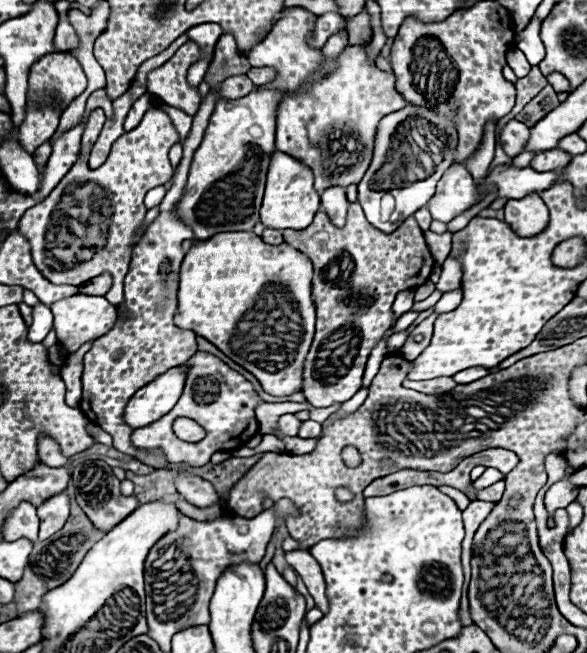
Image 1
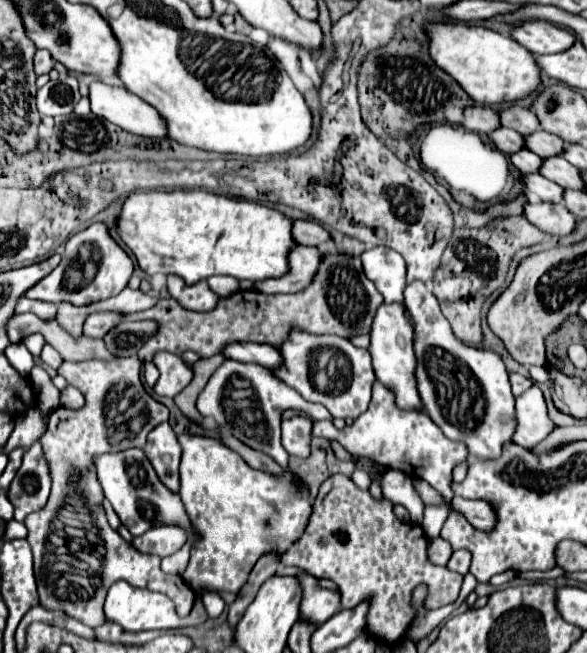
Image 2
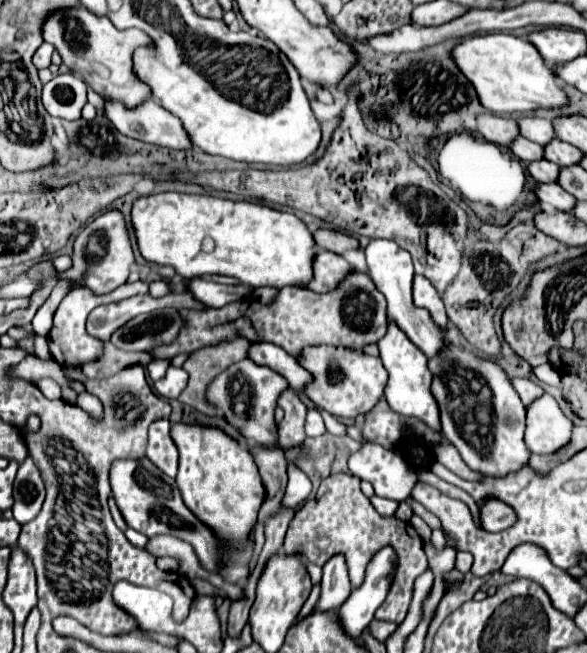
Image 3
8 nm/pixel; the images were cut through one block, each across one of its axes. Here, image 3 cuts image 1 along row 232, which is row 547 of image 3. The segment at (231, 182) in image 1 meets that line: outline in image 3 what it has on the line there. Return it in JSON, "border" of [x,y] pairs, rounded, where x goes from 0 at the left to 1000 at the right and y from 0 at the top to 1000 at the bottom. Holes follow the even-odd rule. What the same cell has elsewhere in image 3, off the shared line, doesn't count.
{"border":[[[252,701],[239,704],[194,704],[187,714],[187,747],[201,781],[208,784],[215,802],[245,821],[296,818],[330,836],[344,867],[358,876],[371,873],[371,827],[351,802],[344,802],[313,772],[296,732],[283,732]]]}

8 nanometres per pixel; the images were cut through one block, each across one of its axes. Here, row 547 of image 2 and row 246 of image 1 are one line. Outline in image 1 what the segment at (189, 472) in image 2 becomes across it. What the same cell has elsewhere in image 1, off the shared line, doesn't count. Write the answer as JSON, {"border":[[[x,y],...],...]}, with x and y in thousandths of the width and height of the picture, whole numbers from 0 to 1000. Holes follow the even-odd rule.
{"border":[[[375,355],[354,368],[330,371],[307,410],[300,490],[307,502],[330,502],[337,515],[348,515],[388,548],[429,570],[450,600],[463,606],[504,603],[514,597],[518,554],[535,521],[538,472],[532,459],[532,401],[491,374],[463,377],[446,371],[433,355]]]}

